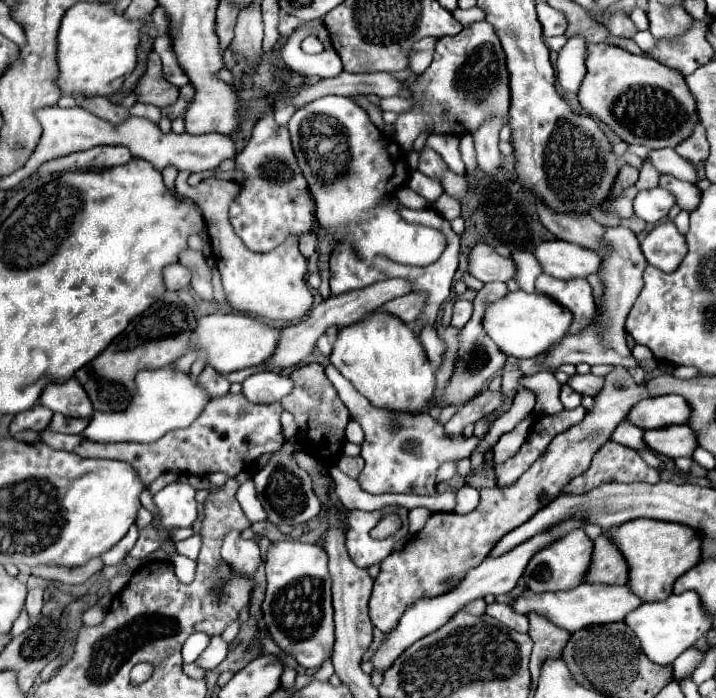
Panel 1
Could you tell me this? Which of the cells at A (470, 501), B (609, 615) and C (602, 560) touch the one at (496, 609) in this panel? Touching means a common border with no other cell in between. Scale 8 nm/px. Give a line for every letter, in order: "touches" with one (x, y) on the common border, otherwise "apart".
A: apart
B: touches (517, 611)
C: apart

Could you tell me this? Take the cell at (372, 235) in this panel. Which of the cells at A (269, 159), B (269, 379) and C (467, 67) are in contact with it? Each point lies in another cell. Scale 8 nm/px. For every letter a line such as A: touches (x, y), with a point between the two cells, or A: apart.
A: touches (301, 172)
B: apart
C: touches (399, 145)

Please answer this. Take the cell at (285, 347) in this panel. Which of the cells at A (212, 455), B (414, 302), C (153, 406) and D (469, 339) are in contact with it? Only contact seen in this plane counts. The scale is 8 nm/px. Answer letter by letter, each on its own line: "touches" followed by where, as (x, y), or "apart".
A: apart
B: touches (393, 298)
C: apart
D: apart

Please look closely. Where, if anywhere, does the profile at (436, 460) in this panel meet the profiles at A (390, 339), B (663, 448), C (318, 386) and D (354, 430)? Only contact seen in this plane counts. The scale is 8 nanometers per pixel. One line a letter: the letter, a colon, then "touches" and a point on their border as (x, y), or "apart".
A: touches (368, 398)
B: apart
C: touches (336, 392)
D: touches (361, 428)

